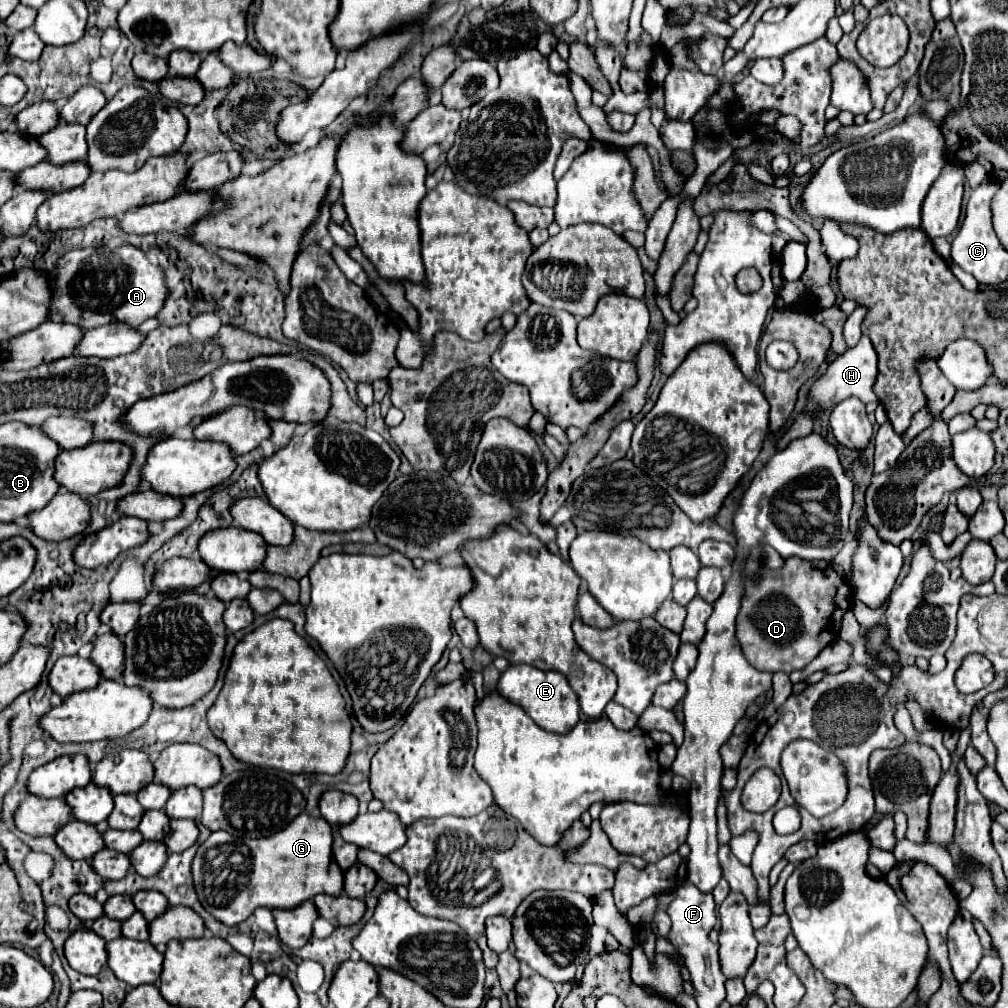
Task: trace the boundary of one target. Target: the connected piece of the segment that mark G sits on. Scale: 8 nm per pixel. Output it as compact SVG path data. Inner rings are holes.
M308 813L298 815L294 823L286 829L278 831L266 839L246 839L246 837L232 837L226 831L212 833L196 851L192 861L194 885L200 903L204 909L220 919L224 925L238 925L242 923L256 907L270 907L270 909L290 909L298 907L298 903L314 899L318 893L328 895L342 895L344 893L344 871L334 863L332 853L332 827L322 817L310 817Z

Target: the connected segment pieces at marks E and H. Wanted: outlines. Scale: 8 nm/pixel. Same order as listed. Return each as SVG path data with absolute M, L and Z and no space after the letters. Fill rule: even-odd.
M510 665L508 671L500 675L498 693L510 703L520 705L544 731L550 733L570 733L580 721L578 695L574 695L568 679L558 671L540 671L530 665Z
M864 335L856 347L848 349L844 355L838 355L834 361L830 361L826 373L822 373L812 383L812 387L808 391L808 401L806 401L804 413L808 413L812 419L816 419L822 411L838 405L842 399L848 399L848 397L858 397L864 403L876 401L876 395L872 391L876 373L878 373L878 369L876 369L876 351L872 347L872 341Z

